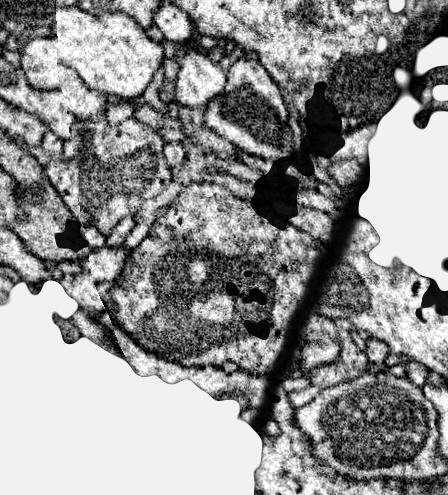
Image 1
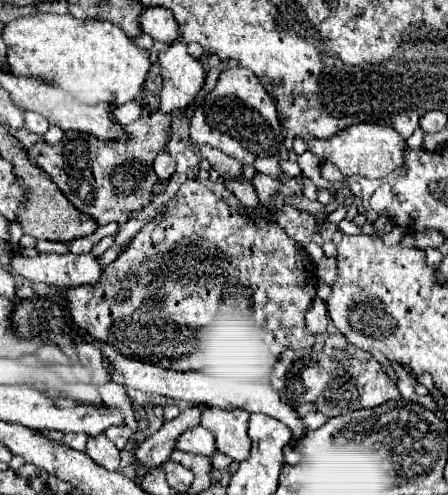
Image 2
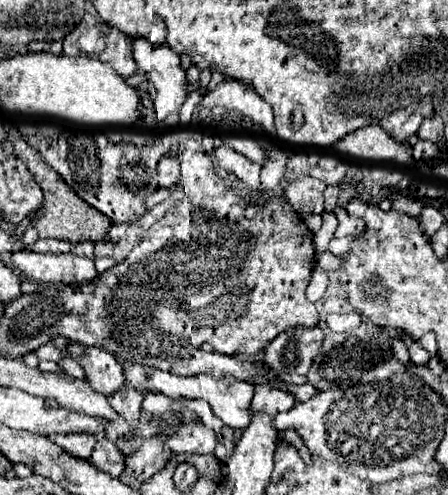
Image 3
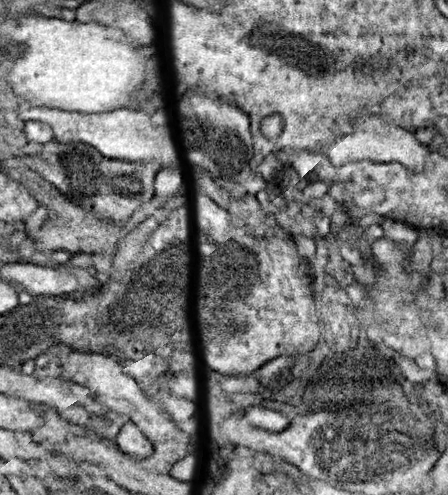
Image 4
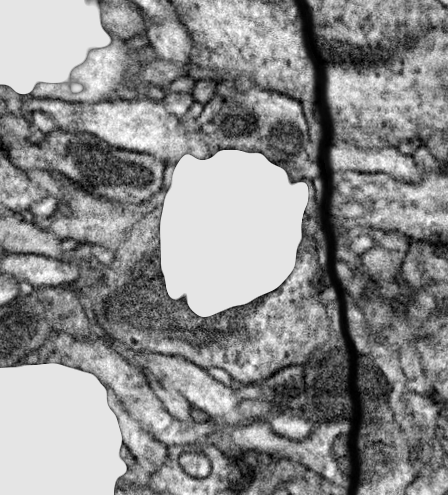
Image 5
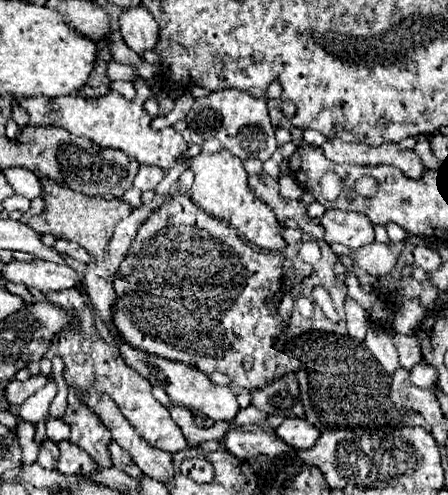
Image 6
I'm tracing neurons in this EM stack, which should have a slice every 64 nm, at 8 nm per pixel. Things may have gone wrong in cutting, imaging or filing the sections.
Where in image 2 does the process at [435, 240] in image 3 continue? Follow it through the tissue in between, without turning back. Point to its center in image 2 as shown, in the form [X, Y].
[442, 274]

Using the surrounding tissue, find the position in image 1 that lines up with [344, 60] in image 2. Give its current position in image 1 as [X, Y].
[361, 57]

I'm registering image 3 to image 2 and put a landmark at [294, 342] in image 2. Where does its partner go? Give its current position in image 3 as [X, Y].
[294, 314]

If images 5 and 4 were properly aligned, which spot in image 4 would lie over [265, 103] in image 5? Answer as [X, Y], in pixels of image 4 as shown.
[214, 117]

